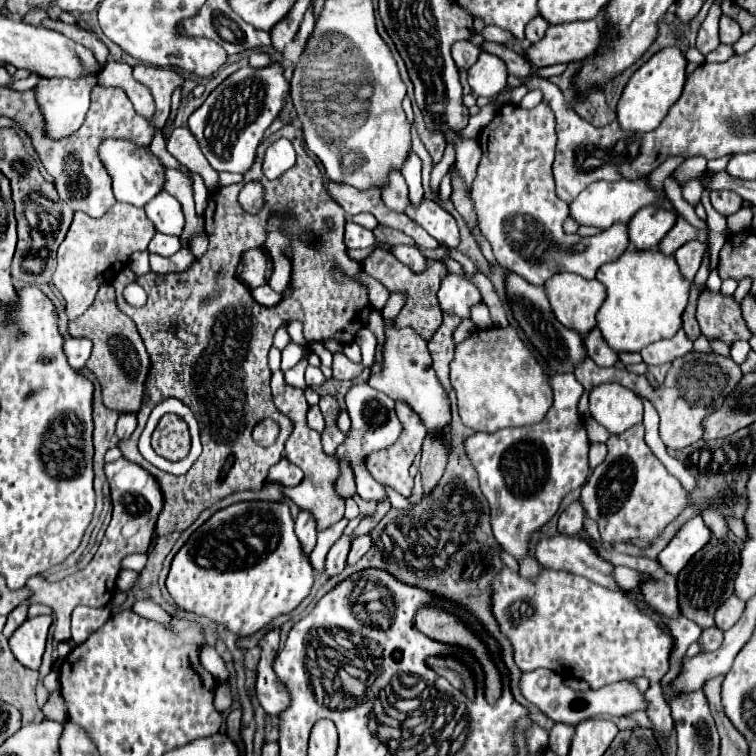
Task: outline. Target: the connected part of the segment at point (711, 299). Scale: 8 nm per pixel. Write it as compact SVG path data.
M704 289L698 299L696 319L700 323L700 331L708 339L716 337L728 345L736 339L748 341L752 335L734 295L722 295L720 291Z

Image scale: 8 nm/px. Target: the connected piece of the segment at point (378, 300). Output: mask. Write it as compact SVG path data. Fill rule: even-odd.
M362 273L362 281L364 281L364 285L368 287L368 297L370 297L372 307L374 307L376 311L382 311L382 307L386 305L388 297L390 297L388 289L386 289L380 281L376 281L376 279L368 279L364 273Z

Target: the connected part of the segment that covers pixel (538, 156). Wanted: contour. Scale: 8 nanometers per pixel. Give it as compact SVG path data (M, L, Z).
M544 101L530 111L518 105L500 107L494 119L480 131L482 159L470 191L480 231L490 241L500 267L516 271L532 285L544 285L552 275L564 271L582 275L584 279L592 279L600 269L600 265L616 261L628 249L626 223L612 225L610 229L592 237L580 237L578 233L564 233L562 223L570 215L570 207L554 191L554 179L552 179L552 161L556 149L554 125L556 123L552 119L552 111L548 111L548 105Z

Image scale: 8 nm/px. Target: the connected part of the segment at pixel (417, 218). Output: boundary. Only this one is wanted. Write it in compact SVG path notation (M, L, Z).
M422 197L420 205L416 205L416 207L412 203L408 203L404 213L414 223L418 223L422 229L426 229L438 243L442 243L446 247L458 247L460 233L458 233L456 219L440 205L440 201Z

